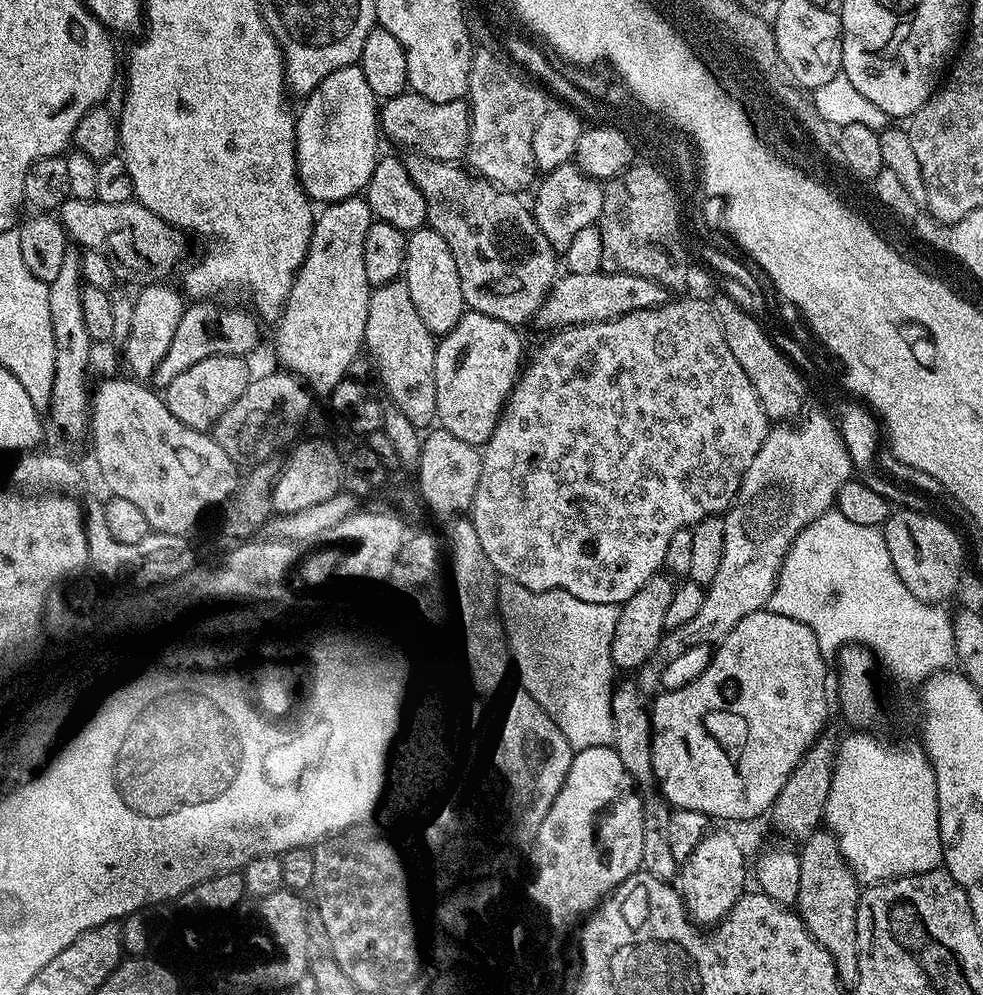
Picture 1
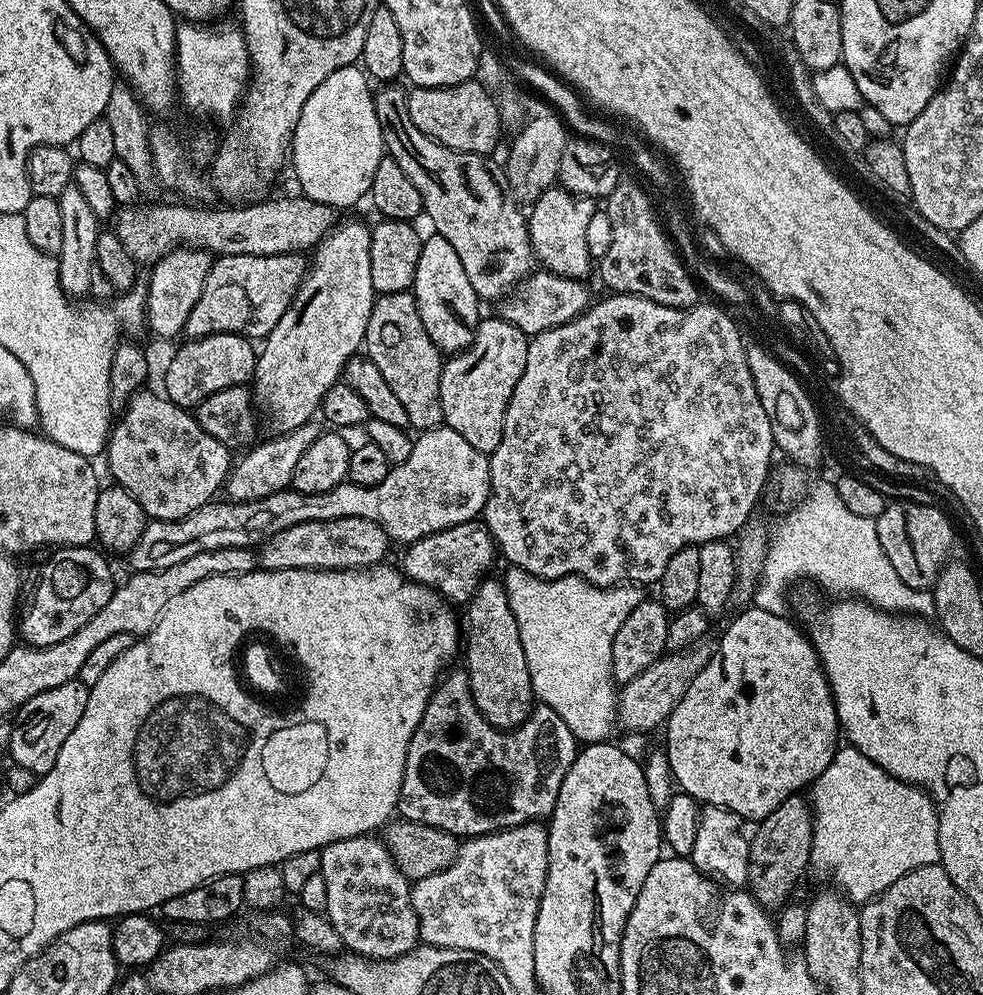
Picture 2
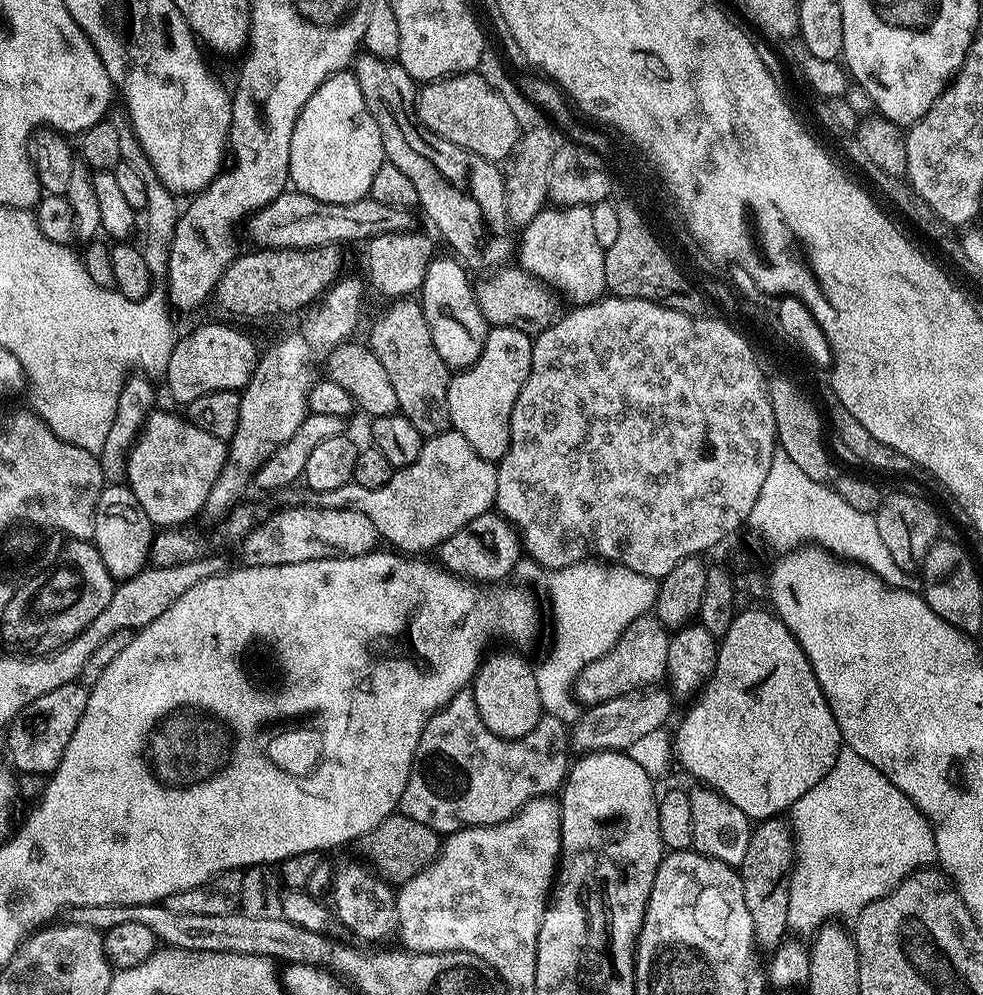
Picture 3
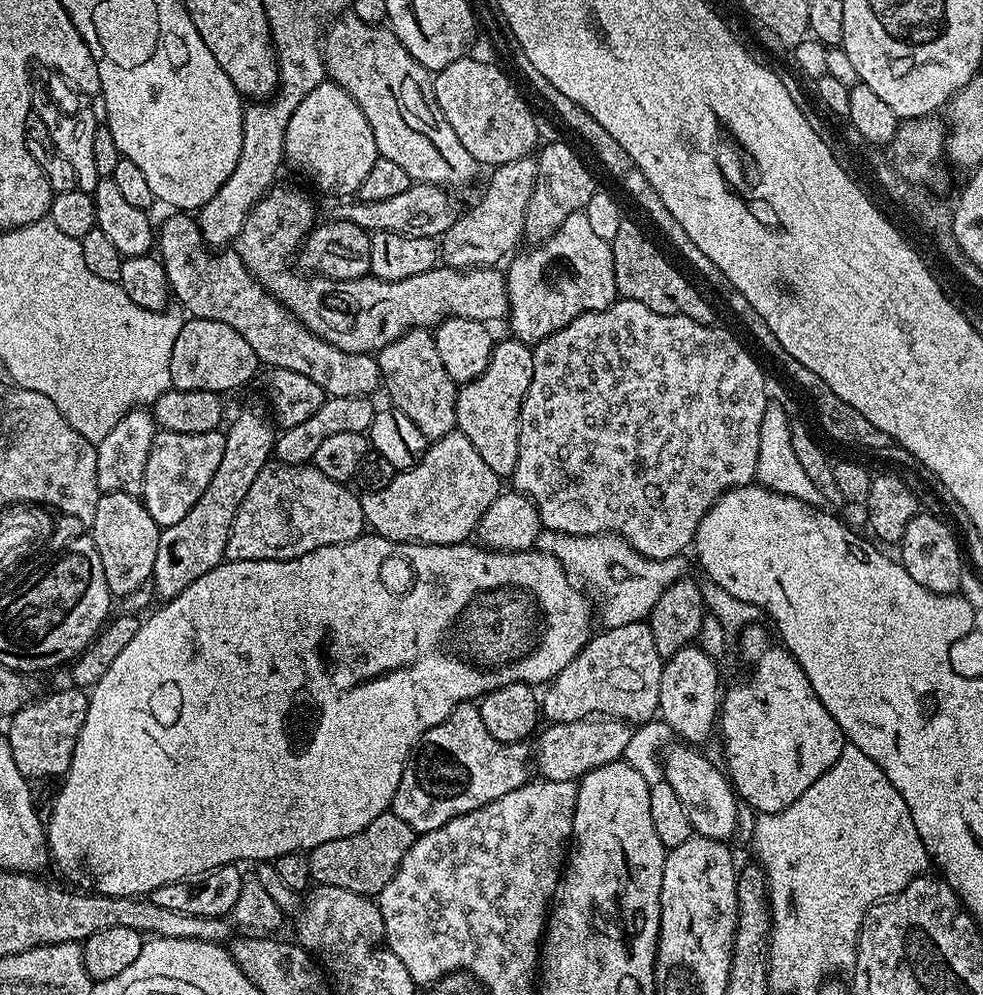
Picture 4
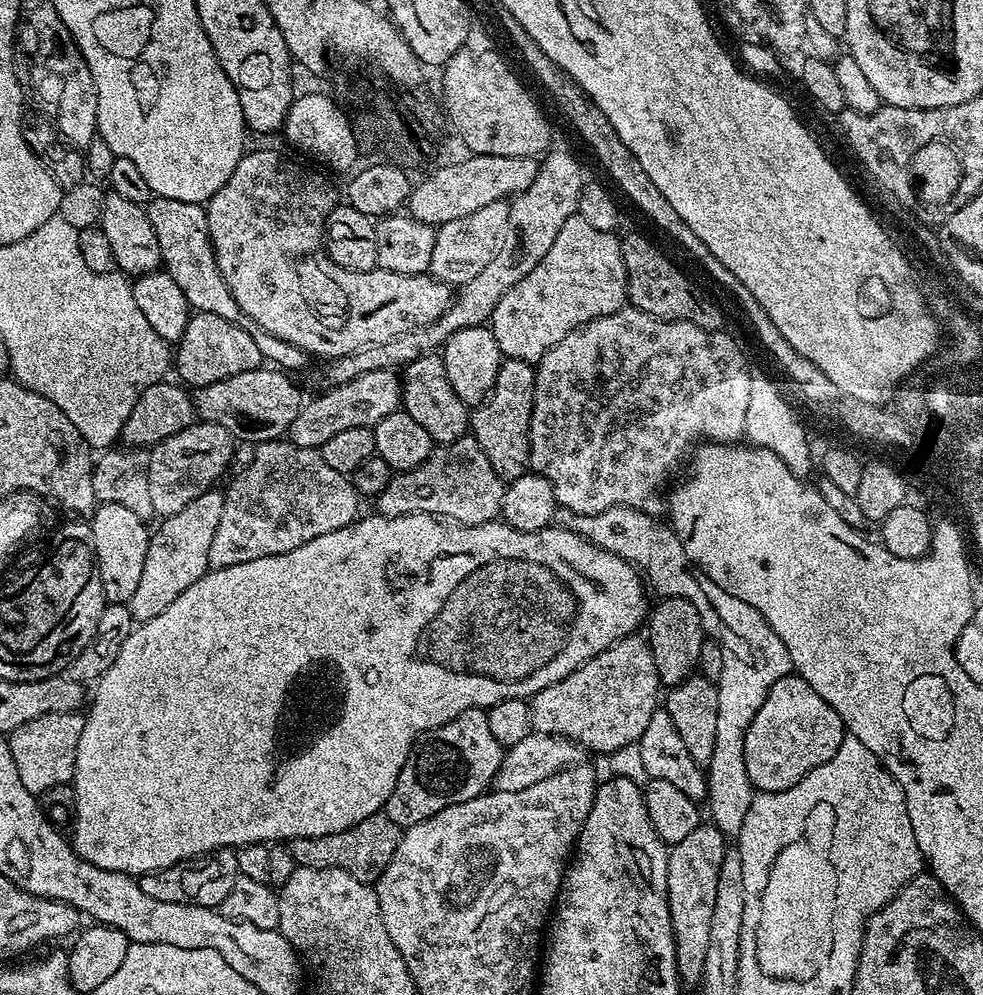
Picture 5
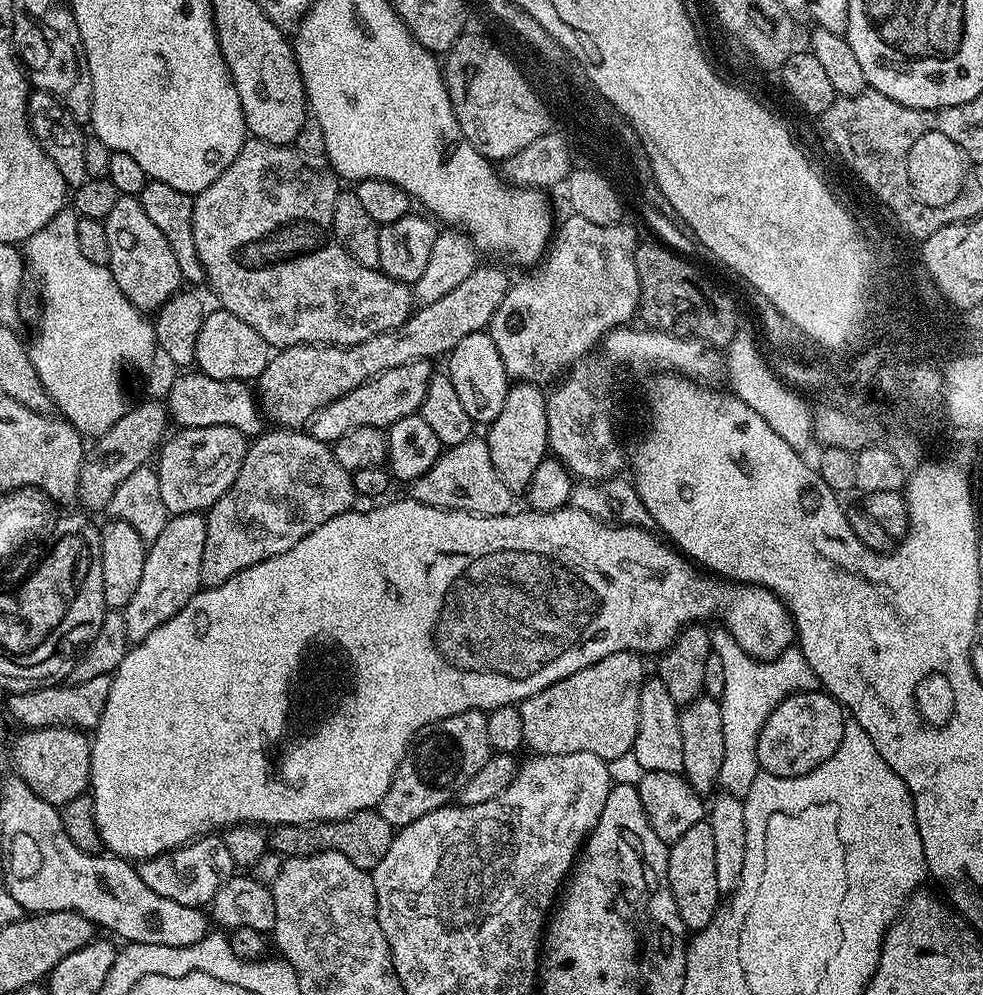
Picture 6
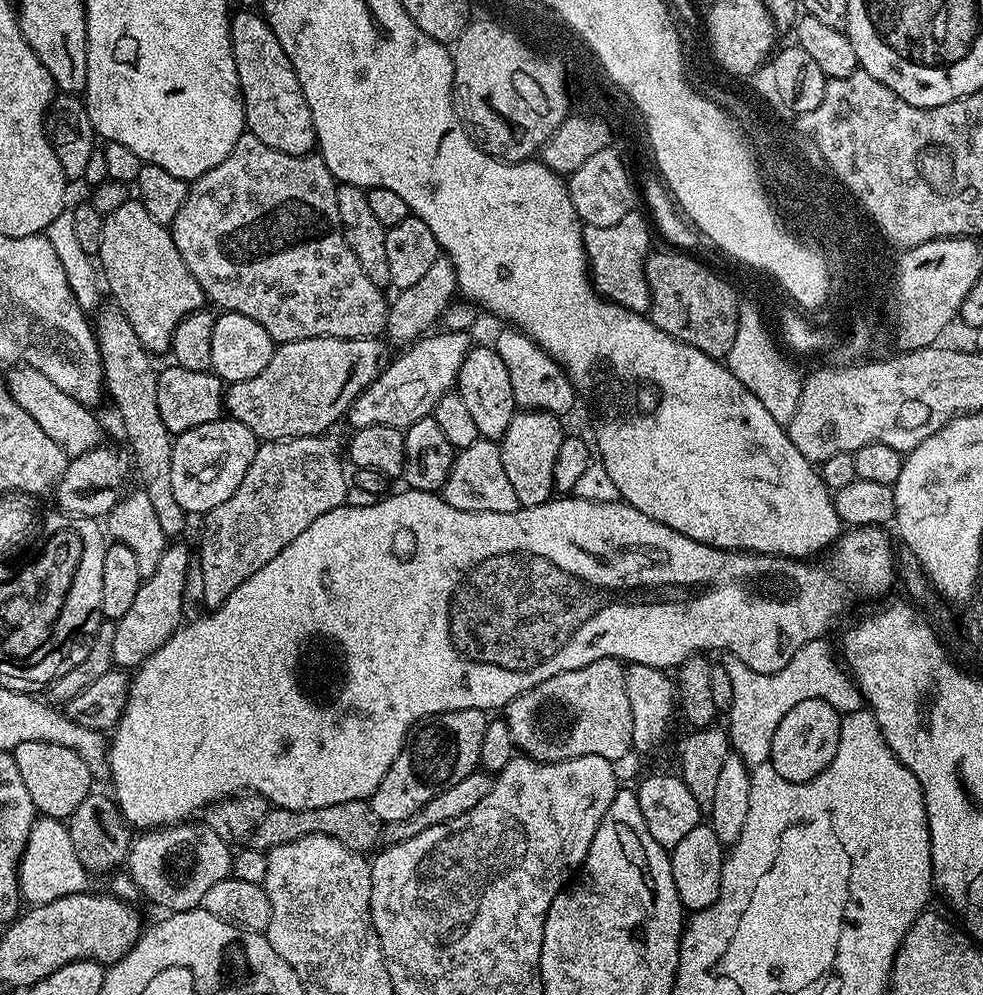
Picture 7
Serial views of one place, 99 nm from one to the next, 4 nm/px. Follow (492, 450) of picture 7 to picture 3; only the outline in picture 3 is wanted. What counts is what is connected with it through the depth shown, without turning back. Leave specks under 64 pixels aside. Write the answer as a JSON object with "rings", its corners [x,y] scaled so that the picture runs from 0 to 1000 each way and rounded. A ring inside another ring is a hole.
{"rings":[[[457,432],[434,439],[425,460],[421,460],[421,464],[417,464],[412,470],[402,471],[393,488],[385,488],[385,492],[372,492],[372,488],[360,485],[344,488],[344,492],[325,495],[323,507],[327,511],[364,513],[372,517],[376,525],[380,525],[384,540],[388,544],[396,543],[400,552],[411,557],[435,557],[438,551],[439,554],[447,552],[448,548],[454,545],[454,541],[458,541],[458,537],[466,537],[470,529],[497,514],[504,508],[506,492],[505,466],[485,456],[482,448],[478,448],[478,444],[470,440],[470,436]]]}

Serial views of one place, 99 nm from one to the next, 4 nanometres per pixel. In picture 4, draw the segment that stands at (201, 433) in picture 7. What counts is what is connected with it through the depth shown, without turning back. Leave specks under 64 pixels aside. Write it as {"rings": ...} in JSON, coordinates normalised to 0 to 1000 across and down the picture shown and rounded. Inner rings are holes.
{"rings":[[[160,433],[153,448],[152,460],[149,461],[148,483],[144,485],[144,502],[153,521],[164,533],[177,529],[177,525],[189,521],[193,517],[193,509],[205,501],[210,488],[214,488],[214,480],[226,465],[226,456],[230,453],[230,437],[227,433],[211,434],[210,436],[181,436],[180,434]]]}

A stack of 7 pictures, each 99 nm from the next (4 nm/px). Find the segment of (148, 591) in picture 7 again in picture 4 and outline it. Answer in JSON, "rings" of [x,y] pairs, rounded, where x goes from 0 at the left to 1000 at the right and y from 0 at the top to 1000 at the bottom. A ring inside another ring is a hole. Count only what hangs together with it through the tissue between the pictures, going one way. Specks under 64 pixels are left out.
{"rings":[[[252,410],[240,418],[236,427],[230,430],[230,453],[226,456],[226,465],[222,467],[218,480],[214,480],[214,488],[193,509],[193,517],[189,521],[177,525],[177,529],[166,532],[161,541],[161,557],[157,561],[157,573],[153,584],[158,598],[164,599],[164,604],[170,605],[185,597],[193,585],[205,581],[223,567],[229,566],[230,545],[234,541],[234,529],[238,525],[238,517],[250,501],[250,492],[262,480],[262,472],[275,465],[279,454],[279,433],[274,419]]]}

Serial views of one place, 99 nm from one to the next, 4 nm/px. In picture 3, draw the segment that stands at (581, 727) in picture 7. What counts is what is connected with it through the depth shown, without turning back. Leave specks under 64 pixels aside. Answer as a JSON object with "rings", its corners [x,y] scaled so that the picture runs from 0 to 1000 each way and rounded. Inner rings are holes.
{"rings":[[[660,617],[641,625],[637,633],[625,645],[620,655],[595,668],[586,678],[584,699],[591,709],[601,710],[624,704],[630,699],[641,699],[658,692],[677,682],[680,674],[681,632],[666,618]]]}

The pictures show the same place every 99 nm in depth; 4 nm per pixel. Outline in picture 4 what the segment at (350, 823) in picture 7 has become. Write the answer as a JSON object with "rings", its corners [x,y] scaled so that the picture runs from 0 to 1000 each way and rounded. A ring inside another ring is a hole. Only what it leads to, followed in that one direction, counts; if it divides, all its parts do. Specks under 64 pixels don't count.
{"rings":[[[398,814],[390,816],[376,826],[376,830],[364,834],[364,838],[340,842],[340,846],[328,846],[328,850],[316,852],[312,857],[315,878],[322,889],[348,890],[348,894],[360,894],[360,898],[386,902],[393,886],[397,886],[405,870],[409,870],[409,862],[413,862],[413,854],[417,854],[424,839]]]}

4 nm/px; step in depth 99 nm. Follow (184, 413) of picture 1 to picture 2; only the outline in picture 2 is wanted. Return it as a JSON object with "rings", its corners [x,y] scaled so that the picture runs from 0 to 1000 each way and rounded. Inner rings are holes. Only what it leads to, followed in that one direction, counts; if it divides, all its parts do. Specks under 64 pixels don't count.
{"rings":[[[227,334],[200,342],[193,340],[187,345],[172,364],[165,389],[166,397],[182,410],[198,411],[200,406],[214,400],[214,396],[222,396],[222,392],[230,392],[234,388],[251,387],[259,379],[262,354],[251,338]]]}

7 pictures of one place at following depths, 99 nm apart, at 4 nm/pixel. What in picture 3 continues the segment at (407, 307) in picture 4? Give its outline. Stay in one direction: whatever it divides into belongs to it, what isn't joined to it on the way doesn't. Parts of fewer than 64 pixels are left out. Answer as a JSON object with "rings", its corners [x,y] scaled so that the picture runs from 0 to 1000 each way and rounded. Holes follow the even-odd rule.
{"rings":[[[506,267],[495,275],[489,276],[492,278],[488,282],[483,282],[484,303],[497,327],[531,332],[544,340],[562,327],[567,317],[562,308],[563,296],[548,282],[542,280],[535,270],[528,267],[517,268]]]}

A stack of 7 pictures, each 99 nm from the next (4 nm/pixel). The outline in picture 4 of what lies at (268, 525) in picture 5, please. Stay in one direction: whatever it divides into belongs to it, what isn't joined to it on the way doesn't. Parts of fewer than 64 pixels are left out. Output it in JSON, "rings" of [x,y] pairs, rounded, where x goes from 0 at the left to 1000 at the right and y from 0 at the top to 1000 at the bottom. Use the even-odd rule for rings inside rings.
{"rings":[[[275,464],[267,468],[238,517],[229,560],[242,565],[298,563],[328,549],[351,547],[371,538],[366,499],[356,491],[354,486],[332,480],[316,465]]]}

